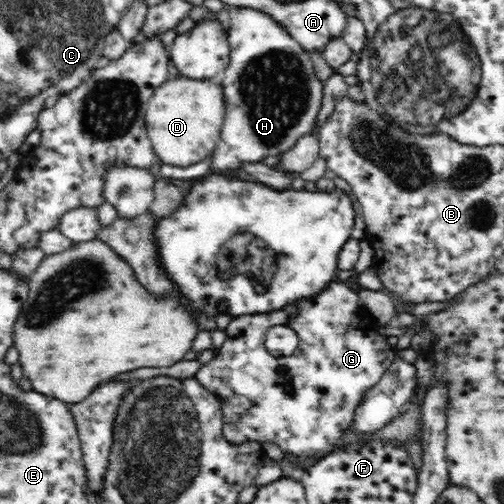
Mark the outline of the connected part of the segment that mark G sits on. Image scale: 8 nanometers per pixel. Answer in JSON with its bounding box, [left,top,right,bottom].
[198,280,395,456]

